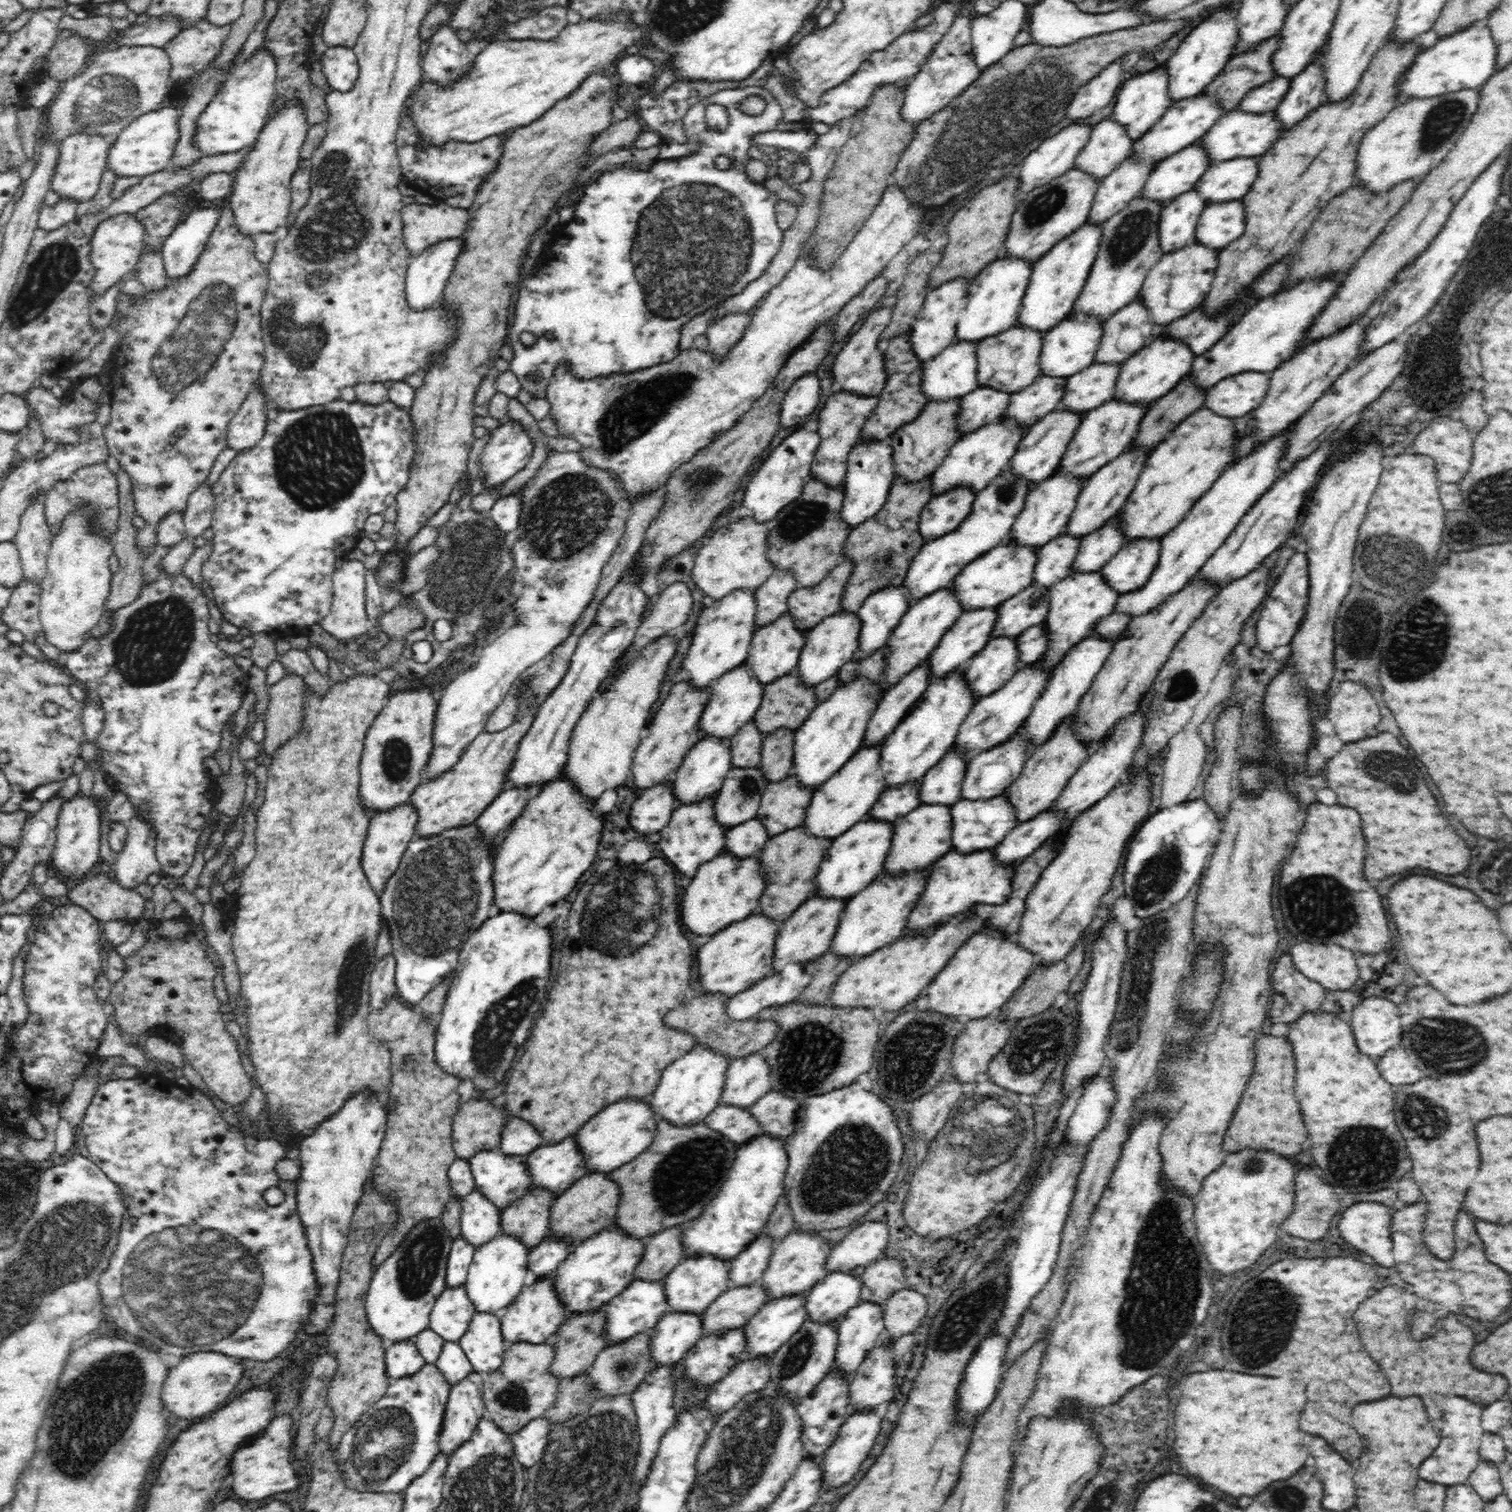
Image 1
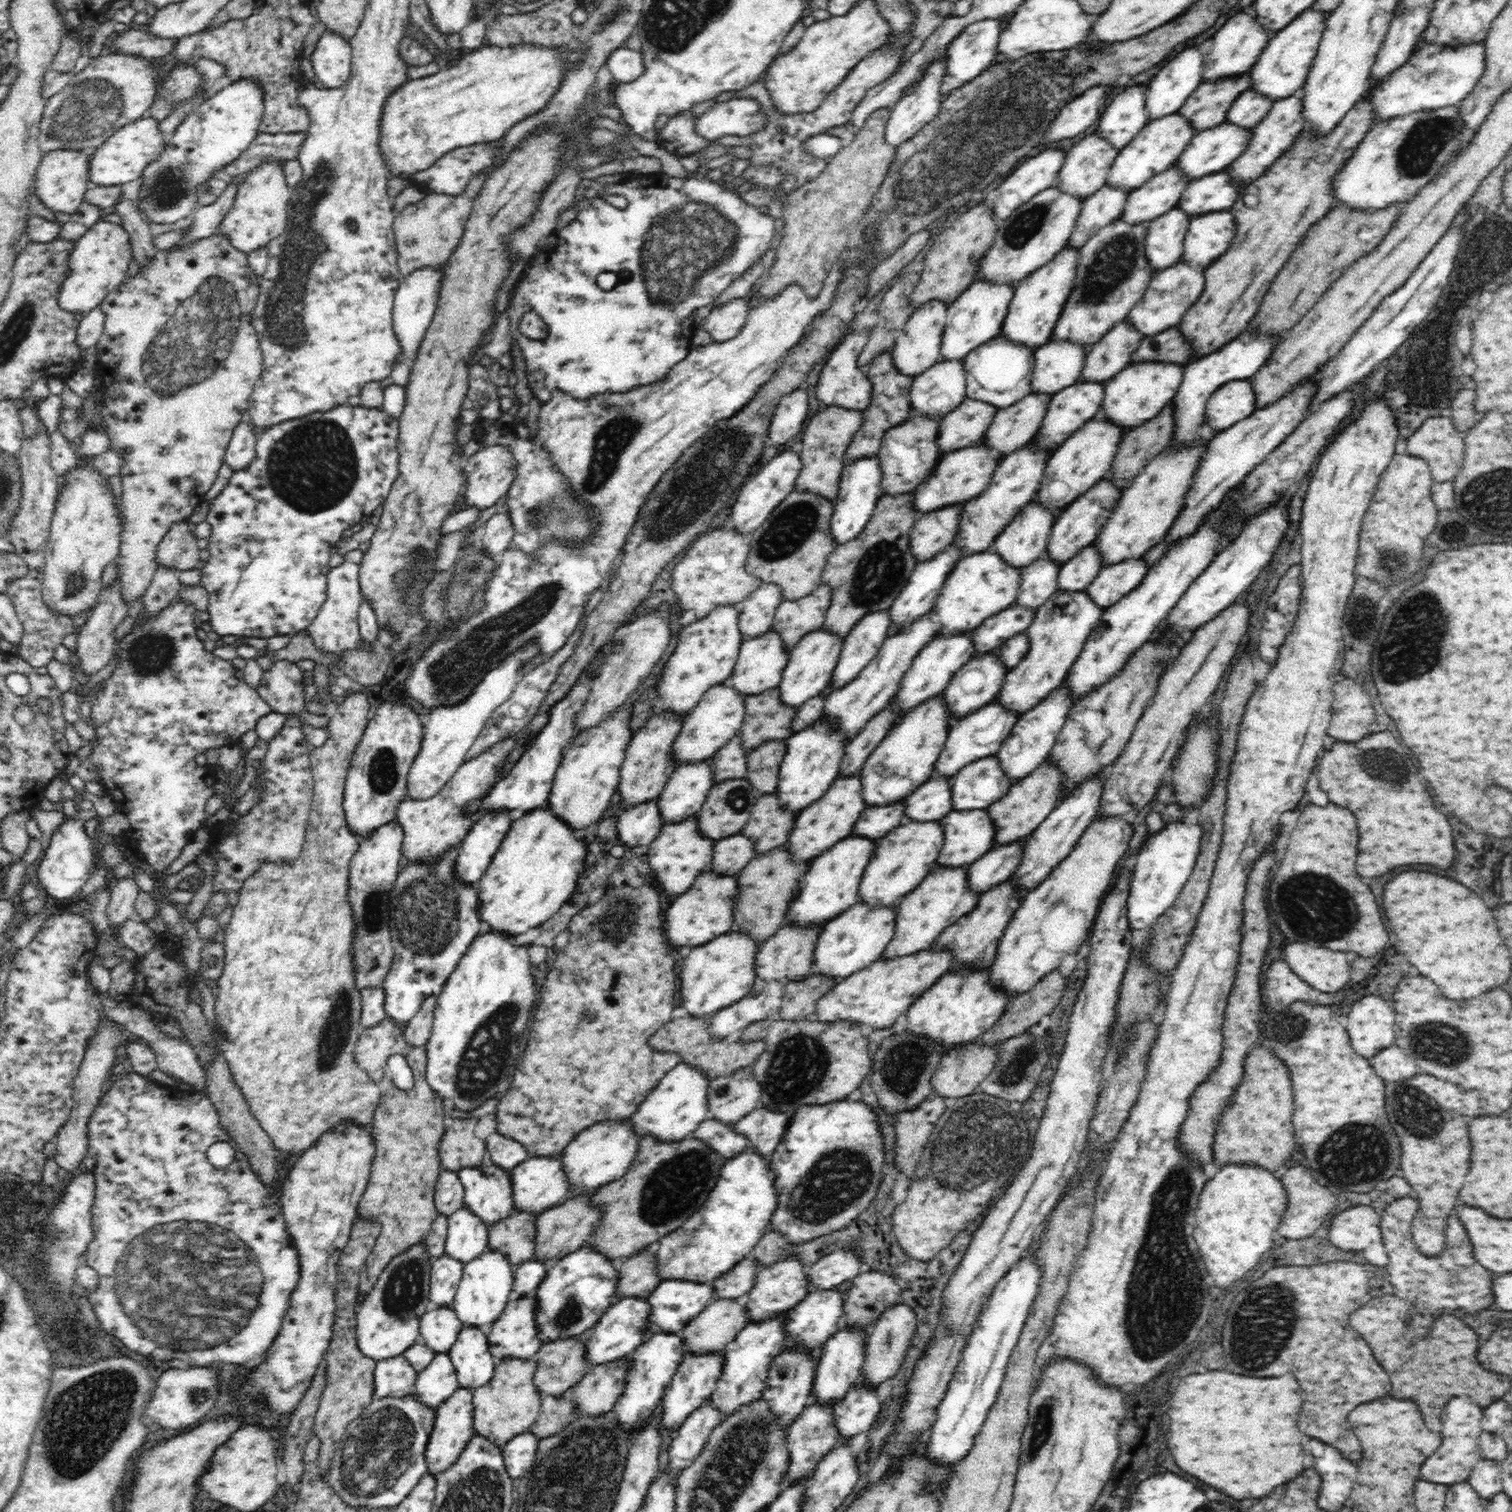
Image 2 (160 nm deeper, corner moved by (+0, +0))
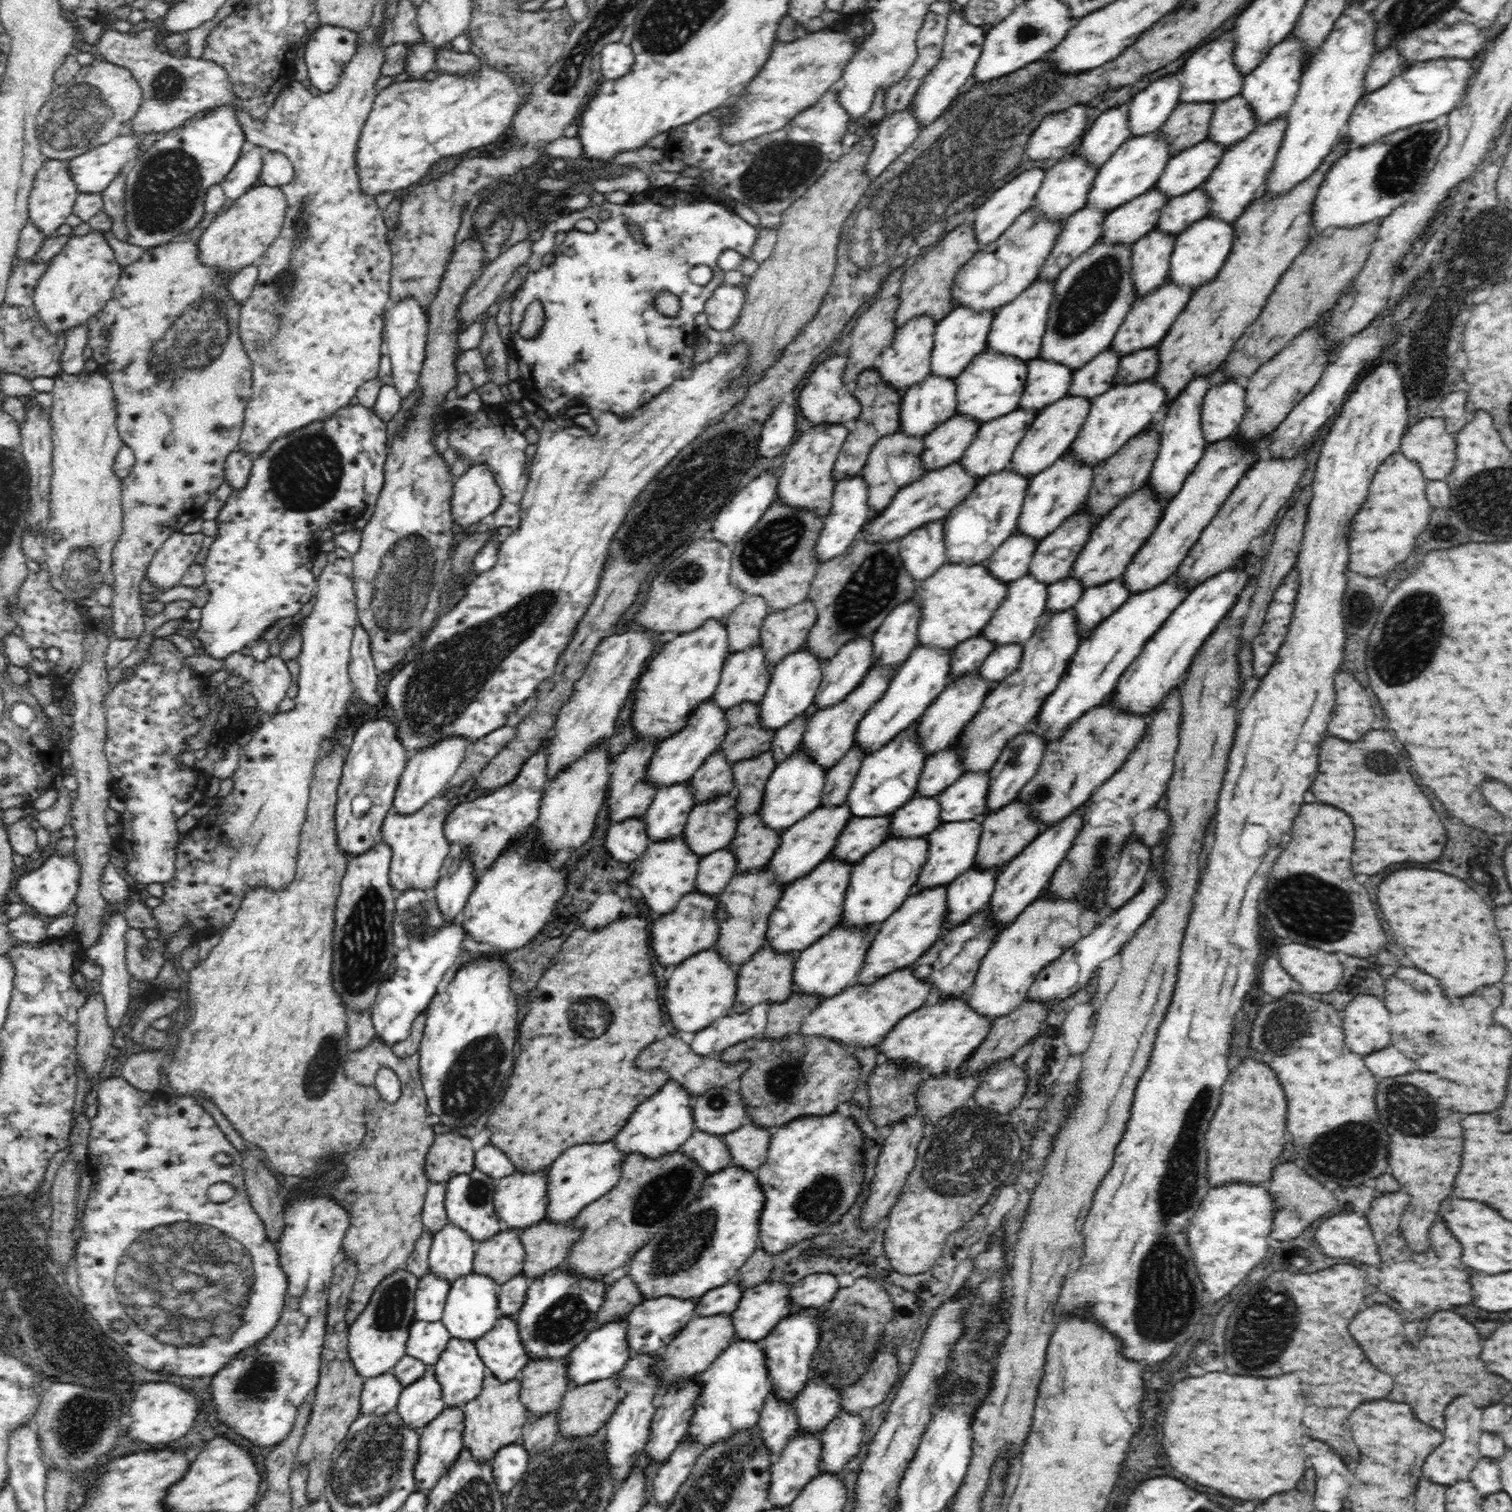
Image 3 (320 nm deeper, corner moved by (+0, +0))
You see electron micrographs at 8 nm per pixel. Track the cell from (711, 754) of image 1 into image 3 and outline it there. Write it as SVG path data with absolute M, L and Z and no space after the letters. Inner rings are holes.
M688 780L658 789L644 816L649 842L682 835L694 805Z

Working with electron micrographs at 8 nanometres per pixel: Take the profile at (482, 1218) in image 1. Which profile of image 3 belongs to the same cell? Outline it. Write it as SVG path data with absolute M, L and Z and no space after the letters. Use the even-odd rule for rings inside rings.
M448 1223L433 1236L428 1253L429 1274L454 1282L473 1272L477 1243L463 1228Z

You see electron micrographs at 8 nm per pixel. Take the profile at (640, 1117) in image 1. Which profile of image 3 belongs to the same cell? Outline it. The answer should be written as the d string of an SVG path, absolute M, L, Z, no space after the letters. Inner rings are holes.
M610 1141L606 1144L582 1144L566 1150L548 1168L547 1194L552 1194L552 1202L547 1204L545 1219L552 1223L568 1223L568 1220L575 1219L590 1202L604 1196L619 1183L626 1156L618 1145L612 1146Z

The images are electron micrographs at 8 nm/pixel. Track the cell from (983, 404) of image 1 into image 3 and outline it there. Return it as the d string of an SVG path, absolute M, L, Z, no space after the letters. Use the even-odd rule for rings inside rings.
M955 414L923 438L924 471L939 470L959 462L974 440L982 422Z

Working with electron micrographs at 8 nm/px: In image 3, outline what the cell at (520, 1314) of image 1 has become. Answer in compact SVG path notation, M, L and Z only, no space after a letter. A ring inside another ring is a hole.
M501 1316L492 1330L475 1341L480 1358L502 1382L519 1377L521 1370L531 1361L518 1329L515 1316Z

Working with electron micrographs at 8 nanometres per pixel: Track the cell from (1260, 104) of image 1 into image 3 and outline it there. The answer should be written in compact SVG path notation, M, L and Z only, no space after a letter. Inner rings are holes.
M1238 94L1215 106L1206 139L1229 148L1254 131L1258 126L1257 122L1252 106Z

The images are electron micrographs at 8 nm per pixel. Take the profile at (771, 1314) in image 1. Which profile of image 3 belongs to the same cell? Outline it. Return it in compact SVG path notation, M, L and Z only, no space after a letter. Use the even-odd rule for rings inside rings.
M737 1339L699 1374L701 1391L690 1419L688 1438L703 1449L730 1439L737 1431L746 1431L759 1423L764 1403L772 1395L767 1369L766 1347L760 1341Z

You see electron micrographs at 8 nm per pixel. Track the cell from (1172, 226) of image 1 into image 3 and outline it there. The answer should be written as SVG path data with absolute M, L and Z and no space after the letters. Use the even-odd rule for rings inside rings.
M1152 229L1131 248L1131 282L1142 297L1169 280L1170 257L1176 234L1162 234Z

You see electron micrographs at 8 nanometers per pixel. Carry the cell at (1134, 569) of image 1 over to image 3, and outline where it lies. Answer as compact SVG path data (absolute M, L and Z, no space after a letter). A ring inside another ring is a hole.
M1123 577L1084 589L1079 602L1073 607L1076 616L1079 616L1079 634L1082 634L1082 640L1088 638L1102 620L1109 618L1126 603L1130 595Z

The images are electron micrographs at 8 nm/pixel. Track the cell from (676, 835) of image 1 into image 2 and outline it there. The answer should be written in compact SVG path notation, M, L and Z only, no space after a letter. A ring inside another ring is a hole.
M689 815L680 822L664 823L660 834L641 852L641 857L652 869L652 874L658 878L664 894L674 899L675 896L684 894L702 872L710 869L714 845L714 840L699 833L696 815Z

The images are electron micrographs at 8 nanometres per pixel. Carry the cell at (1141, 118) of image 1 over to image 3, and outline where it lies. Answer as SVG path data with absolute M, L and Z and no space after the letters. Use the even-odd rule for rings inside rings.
M1128 104L1108 108L1081 138L1079 152L1101 167L1131 137L1131 131Z

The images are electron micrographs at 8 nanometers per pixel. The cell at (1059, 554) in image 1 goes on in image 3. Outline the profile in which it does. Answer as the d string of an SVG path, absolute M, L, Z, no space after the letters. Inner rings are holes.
M1027 573L1008 584L1007 595L1004 602L998 606L994 616L990 618L988 624L981 630L985 636L995 646L1002 644L1024 644L1033 634L1037 626L1037 620L1040 619L1046 608L1046 597L1048 596L1048 584L1038 582L1031 574Z

